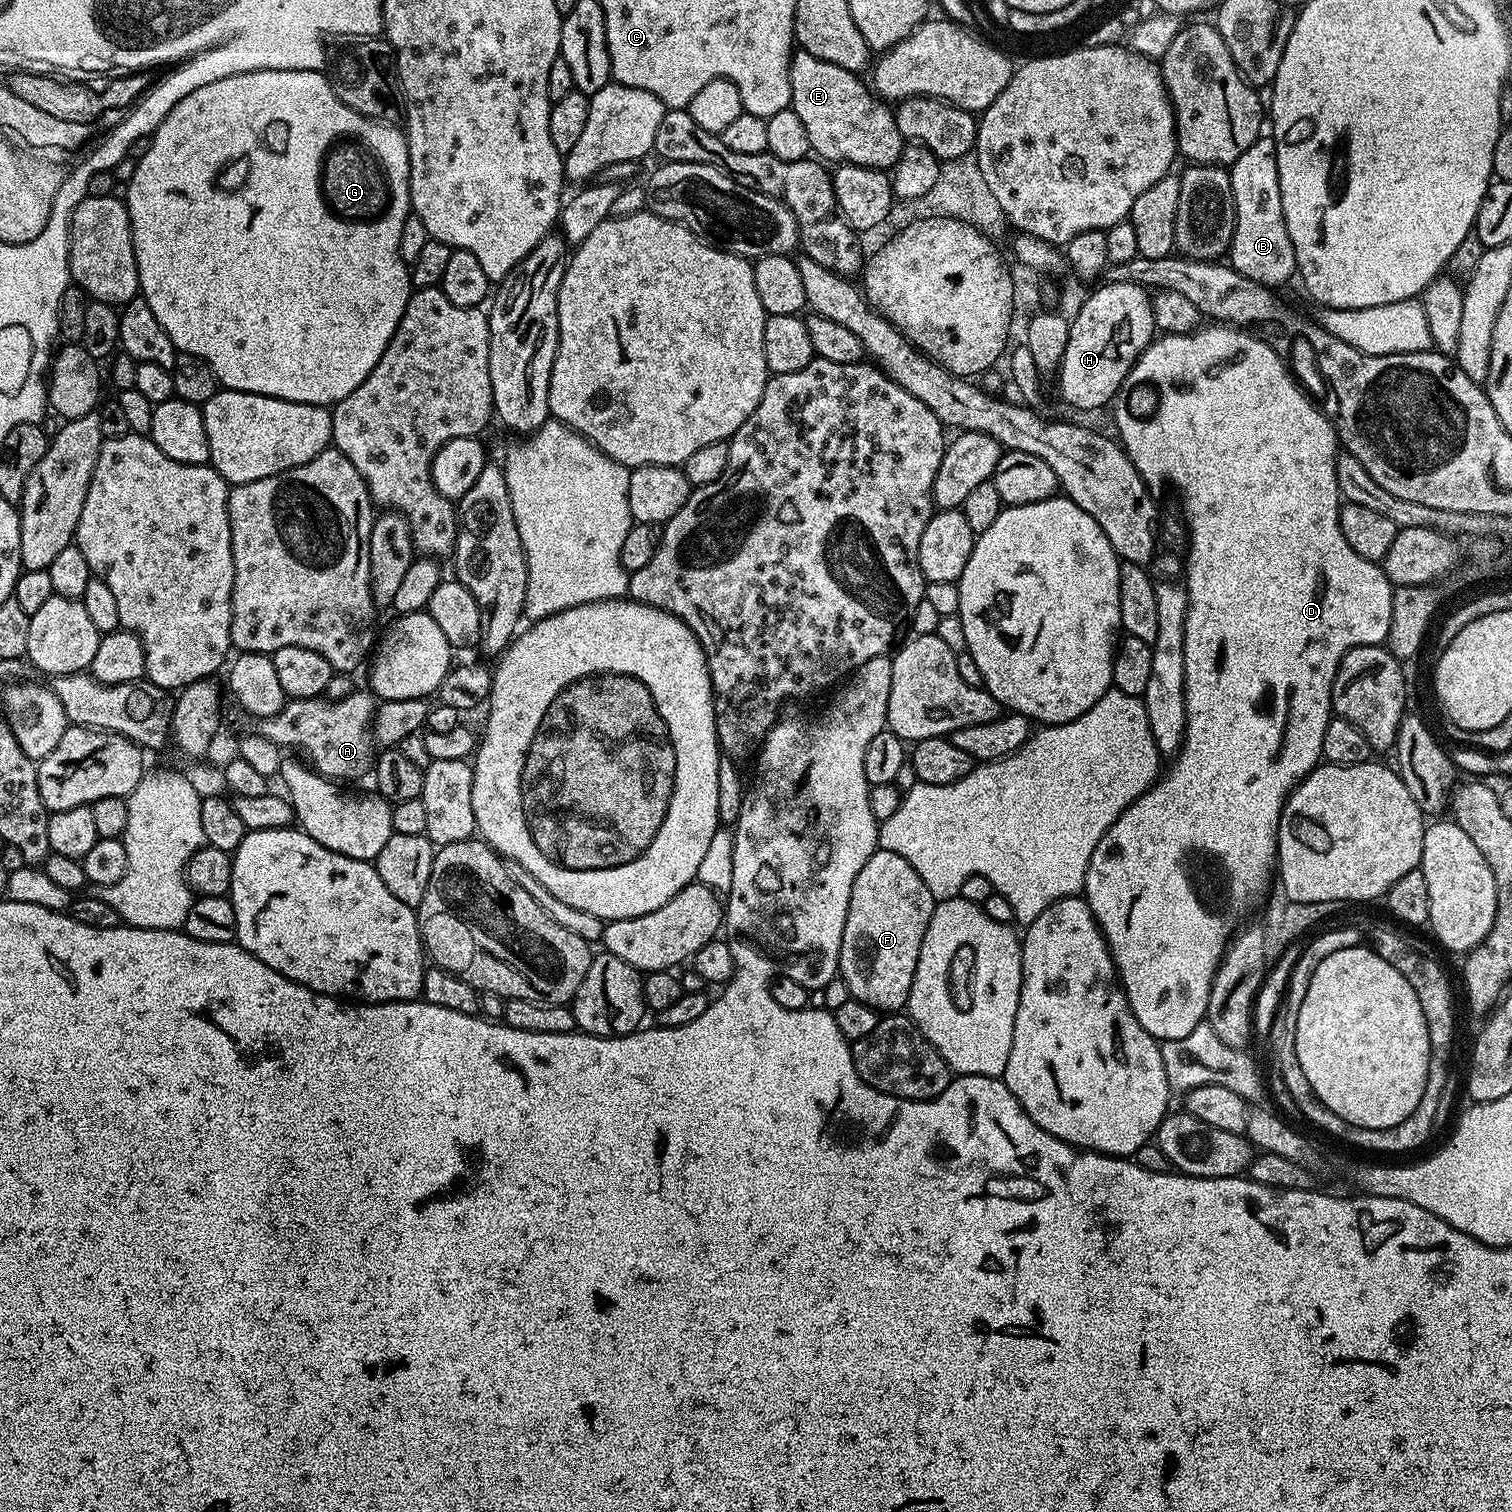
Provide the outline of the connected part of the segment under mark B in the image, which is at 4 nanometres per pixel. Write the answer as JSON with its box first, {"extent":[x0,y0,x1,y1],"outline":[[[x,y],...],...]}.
{"extent":[1226,134,1298,290],"outline":[[[1262,134],[1250,146],[1250,150],[1242,150],[1242,154],[1238,154],[1238,158],[1230,165],[1228,174],[1230,178],[1230,186],[1232,187],[1232,197],[1234,198],[1234,206],[1236,207],[1236,221],[1234,222],[1234,232],[1232,234],[1232,245],[1228,247],[1226,253],[1227,259],[1230,261],[1234,270],[1238,270],[1238,274],[1242,274],[1246,278],[1250,278],[1254,282],[1266,285],[1267,288],[1273,290],[1279,289],[1279,284],[1284,284],[1288,279],[1297,275],[1298,269],[1296,266],[1296,259],[1294,258],[1294,246],[1290,242],[1290,234],[1286,230],[1286,222],[1282,214],[1282,190],[1278,182],[1278,162],[1276,161],[1276,141],[1272,139],[1271,135]]]}

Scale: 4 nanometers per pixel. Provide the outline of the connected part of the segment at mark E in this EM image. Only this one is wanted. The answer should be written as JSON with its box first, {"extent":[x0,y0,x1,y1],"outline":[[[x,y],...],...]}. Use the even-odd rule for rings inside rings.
{"extent":[790,51,906,170],"outline":[[[797,51],[792,57],[790,70],[790,94],[792,95],[790,107],[805,124],[812,152],[821,161],[836,160],[835,162],[888,170],[898,162],[900,151],[904,149],[906,141],[904,135],[898,130],[893,109],[860,79],[857,73],[842,70],[842,66],[834,66],[834,62],[822,62],[822,58],[814,58],[814,54]]]}

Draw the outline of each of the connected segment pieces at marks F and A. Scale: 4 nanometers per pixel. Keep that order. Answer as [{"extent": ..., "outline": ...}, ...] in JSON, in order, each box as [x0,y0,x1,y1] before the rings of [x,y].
[{"extent":[838,850,937,1014],"outline":[[[878,850],[858,870],[854,890],[850,890],[838,969],[839,979],[846,982],[854,999],[880,1014],[896,1014],[907,1005],[918,950],[922,950],[922,938],[937,903],[914,866],[898,854]]]},{"extent":[258,690,378,782],"outline":[[[353,690],[341,700],[329,700],[318,696],[292,698],[285,703],[278,714],[260,720],[258,731],[281,749],[297,748],[303,759],[321,776],[335,782],[356,780],[373,771],[374,737],[372,722],[378,707],[378,700],[371,691]]]}]

